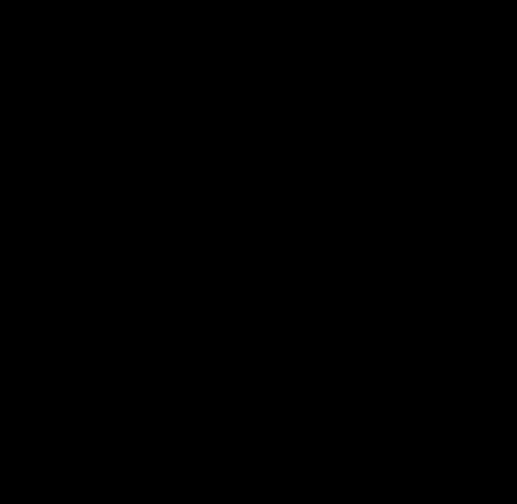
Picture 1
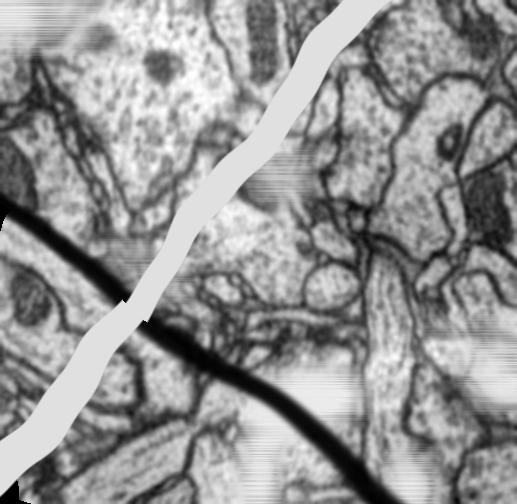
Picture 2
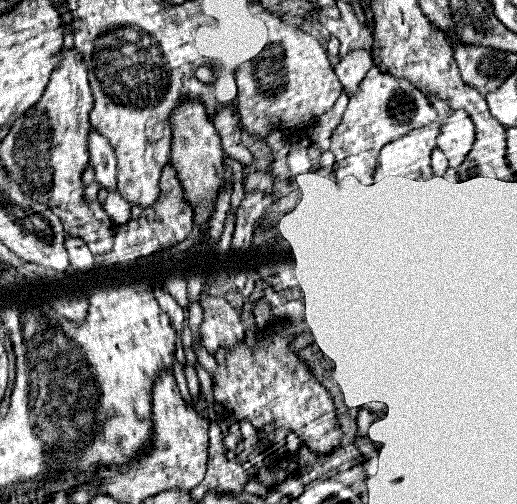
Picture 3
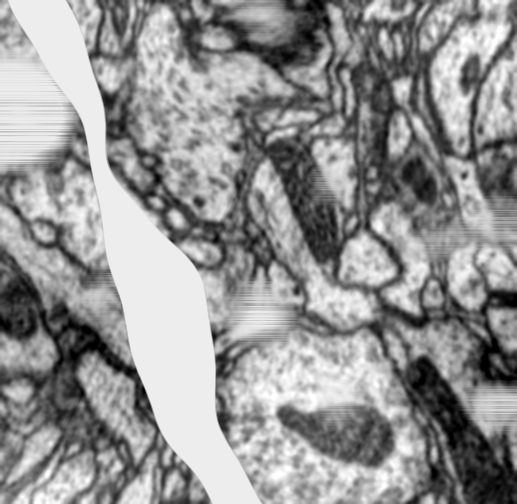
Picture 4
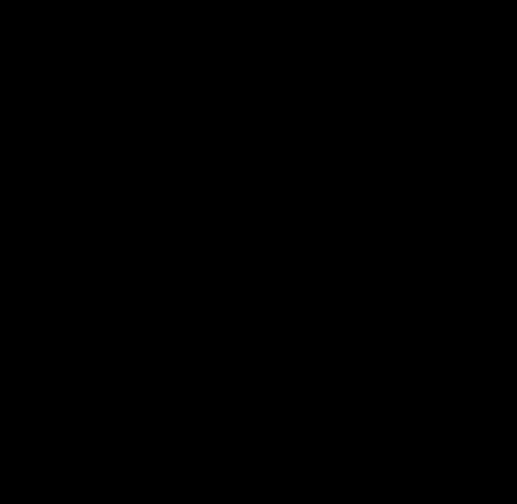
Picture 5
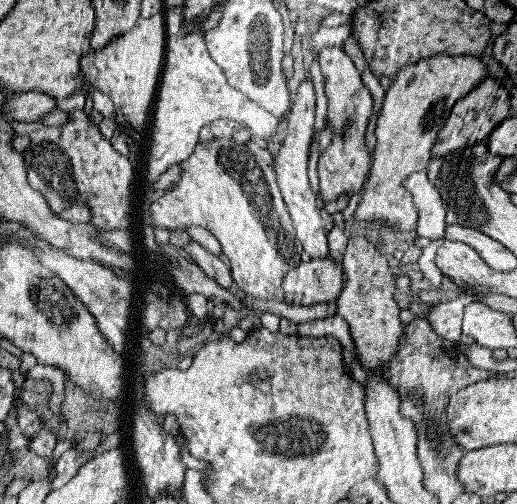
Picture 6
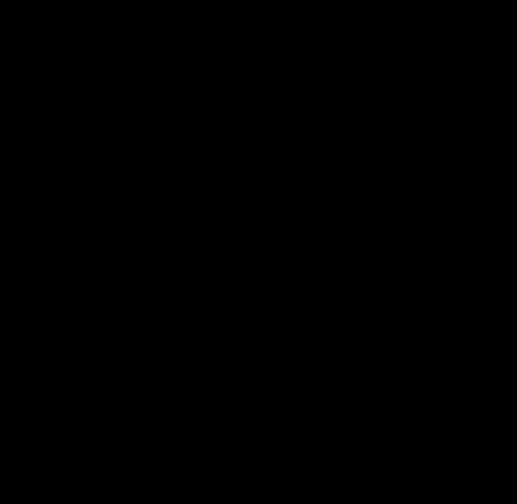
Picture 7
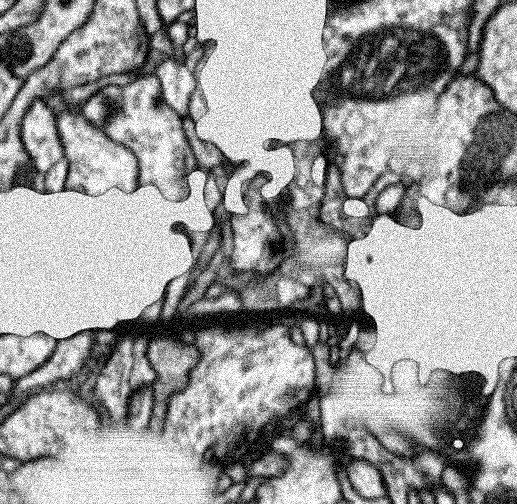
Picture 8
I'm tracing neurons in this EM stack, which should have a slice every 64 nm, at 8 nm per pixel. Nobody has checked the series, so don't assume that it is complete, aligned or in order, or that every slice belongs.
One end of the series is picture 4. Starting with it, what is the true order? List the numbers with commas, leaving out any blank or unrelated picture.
4, 6, 2, 8, 3

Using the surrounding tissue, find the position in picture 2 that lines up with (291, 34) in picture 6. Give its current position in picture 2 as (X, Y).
(295, 26)

